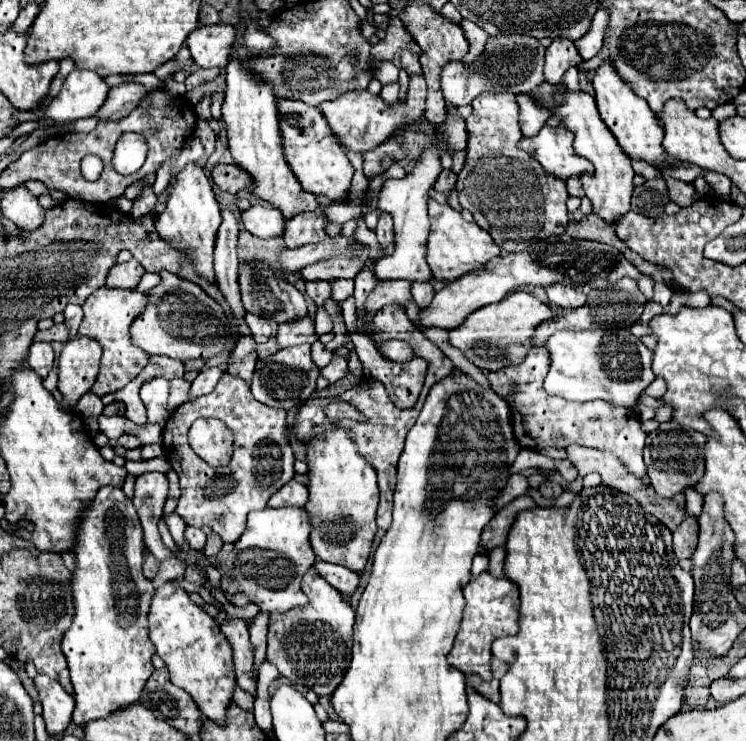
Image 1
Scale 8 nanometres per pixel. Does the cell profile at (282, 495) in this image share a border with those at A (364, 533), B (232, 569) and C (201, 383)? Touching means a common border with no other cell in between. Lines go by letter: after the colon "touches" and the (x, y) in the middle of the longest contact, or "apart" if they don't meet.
A: touches (307, 496)
B: touches (285, 506)
C: apart

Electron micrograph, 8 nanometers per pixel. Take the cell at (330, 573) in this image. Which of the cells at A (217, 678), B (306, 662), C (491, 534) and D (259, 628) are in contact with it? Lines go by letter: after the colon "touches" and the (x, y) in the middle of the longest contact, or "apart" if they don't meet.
A: apart
B: touches (329, 584)
C: apart
D: apart

